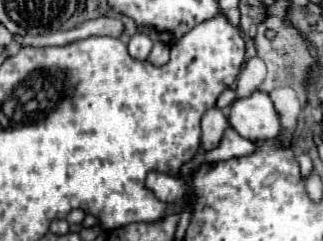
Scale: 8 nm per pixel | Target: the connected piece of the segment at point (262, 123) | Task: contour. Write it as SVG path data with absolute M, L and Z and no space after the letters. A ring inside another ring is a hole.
M253 92L247 98L239 98L229 106L227 120L247 140L275 138L281 130L277 110L265 92Z

